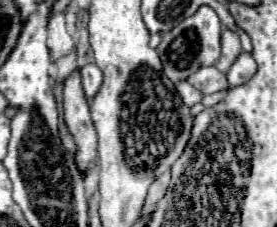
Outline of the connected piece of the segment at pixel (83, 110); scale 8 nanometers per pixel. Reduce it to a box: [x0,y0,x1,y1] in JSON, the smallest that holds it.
[63,69,97,169]

